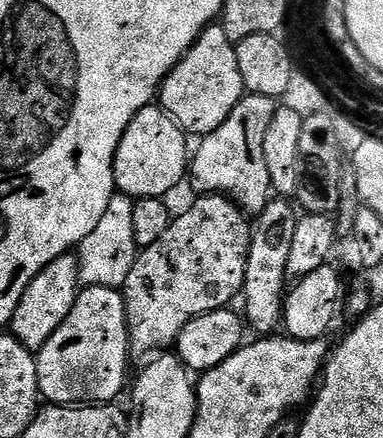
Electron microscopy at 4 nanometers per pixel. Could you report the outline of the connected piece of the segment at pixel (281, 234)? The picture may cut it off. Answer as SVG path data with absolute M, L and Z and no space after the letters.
M273 196L252 223L253 235L247 256L243 291L243 318L252 329L254 326L258 330L256 333L261 336L272 335L276 331L273 329L276 326L278 329L283 322L283 303L287 293L287 260L291 253L298 217L298 207L288 197Z

